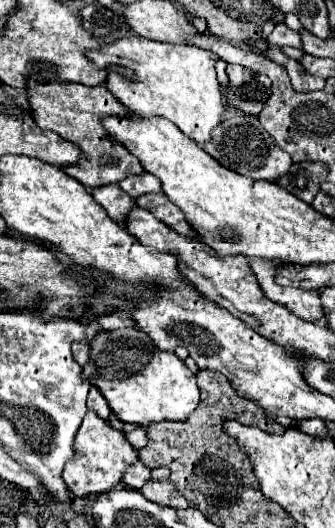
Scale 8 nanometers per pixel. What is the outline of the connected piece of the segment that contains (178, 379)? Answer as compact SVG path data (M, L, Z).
M135 328L101 332L91 340L91 360L83 366L83 376L107 398L121 422L149 426L155 422L183 422L199 404L195 374L173 352L161 352L149 336Z

